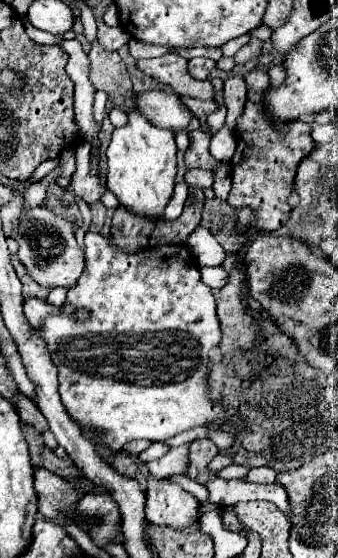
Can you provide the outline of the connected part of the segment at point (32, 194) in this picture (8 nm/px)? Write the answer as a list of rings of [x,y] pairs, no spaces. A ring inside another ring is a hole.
[[[59,168],[52,170],[41,181],[32,184],[23,194],[29,207],[36,207],[42,203],[46,195],[47,186],[54,182],[54,179],[61,172]]]

